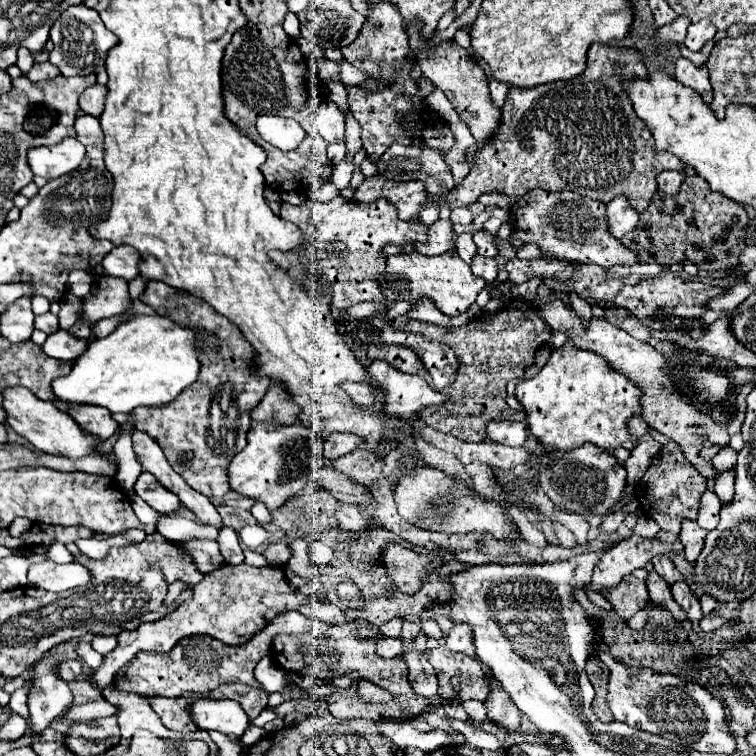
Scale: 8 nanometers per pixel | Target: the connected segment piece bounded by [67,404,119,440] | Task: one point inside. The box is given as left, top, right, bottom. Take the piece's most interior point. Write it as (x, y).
(98, 421)

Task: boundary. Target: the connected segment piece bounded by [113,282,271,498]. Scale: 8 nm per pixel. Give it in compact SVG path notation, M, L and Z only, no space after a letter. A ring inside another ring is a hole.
M149 282L141 294L141 302L153 306L161 314L167 312L173 320L179 320L179 324L199 324L199 328L215 332L221 340L221 350L219 356L203 356L203 372L199 380L191 384L187 392L181 392L171 404L165 404L163 408L137 408L129 414L113 414L113 418L119 424L133 420L137 430L147 432L159 442L167 460L175 460L179 452L193 452L195 460L191 460L191 464L187 464L187 468L183 468L179 474L197 492L211 498L221 498L229 490L227 466L231 458L247 444L247 432L251 424L249 412L261 402L267 386L271 386L271 380L255 372L255 352L251 350L251 344L245 340L243 332L203 300L187 294L185 290L179 292L165 282Z

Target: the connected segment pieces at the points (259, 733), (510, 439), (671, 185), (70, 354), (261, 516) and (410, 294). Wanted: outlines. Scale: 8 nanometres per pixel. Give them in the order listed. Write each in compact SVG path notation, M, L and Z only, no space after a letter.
M249 726L247 730L245 730L245 734L243 734L243 738L241 738L241 742L245 744L245 746L251 746L251 744L257 744L263 736L265 736L267 732L265 732L265 728L259 728L259 726Z
M495 422L487 426L487 434L497 444L523 446L529 436L529 428L527 422Z
M663 170L663 172L657 176L659 190L665 190L667 194L677 194L677 192L679 192L679 186L681 186L681 182L683 182L683 178L685 178L683 172Z
M55 332L47 336L43 344L43 352L61 360L77 360L87 350L87 346L89 346L89 340L75 338L67 332Z
M255 502L253 508L251 508L251 514L253 514L253 518L255 518L259 524L267 524L267 522L271 520L271 516L269 516L269 512L267 512L267 508L265 508L263 502Z
M417 252L391 256L387 258L385 274L379 276L379 284L391 302L405 300L409 304L415 304L421 296L429 296L435 306L447 316L465 314L471 304L475 304L479 292L485 288L485 280L477 278L471 272L469 264L465 264L457 254L453 256L453 252L443 252L439 256L421 256Z

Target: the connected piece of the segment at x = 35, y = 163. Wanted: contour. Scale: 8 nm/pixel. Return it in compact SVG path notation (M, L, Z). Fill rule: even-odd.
M63 138L53 146L37 146L27 152L27 162L35 176L45 180L59 178L75 170L85 156L85 146L75 138Z

